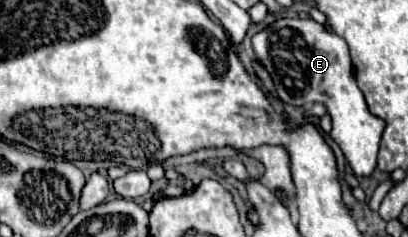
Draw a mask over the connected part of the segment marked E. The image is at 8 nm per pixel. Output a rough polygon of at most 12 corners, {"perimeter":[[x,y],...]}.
{"perimeter":[[313,19],[253,35],[277,97],[323,103],[357,177],[385,121],[355,83],[349,47]]}

